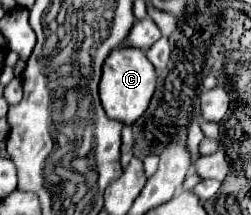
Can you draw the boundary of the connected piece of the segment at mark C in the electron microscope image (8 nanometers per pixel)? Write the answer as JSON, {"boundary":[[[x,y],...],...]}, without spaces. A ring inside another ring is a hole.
{"boundary":[[[120,45],[106,57],[106,61],[102,65],[102,79],[98,85],[98,93],[100,93],[102,107],[110,119],[122,121],[124,125],[134,123],[146,111],[146,107],[152,99],[154,87],[156,87],[156,71],[148,63],[144,51],[140,51],[136,47]]]}

